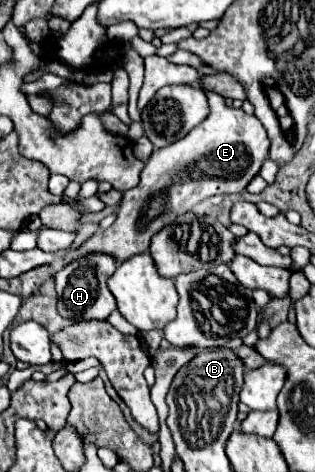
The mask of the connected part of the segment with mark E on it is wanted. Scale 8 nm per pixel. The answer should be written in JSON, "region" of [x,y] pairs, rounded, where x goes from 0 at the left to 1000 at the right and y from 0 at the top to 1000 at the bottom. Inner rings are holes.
{"region":[[[654,191],[654,208],[667,225],[660,250],[565,301],[495,314],[444,369],[444,390],[394,407],[394,436],[381,432],[362,475],[286,500],[248,530],[216,534],[203,555],[229,555],[286,534],[337,534],[375,555],[394,555],[425,538],[463,534],[495,492],[603,449],[629,428],[686,411],[768,407],[787,394],[851,326],[844,275],[813,246],[781,242],[768,229],[724,225],[698,199]]]}

